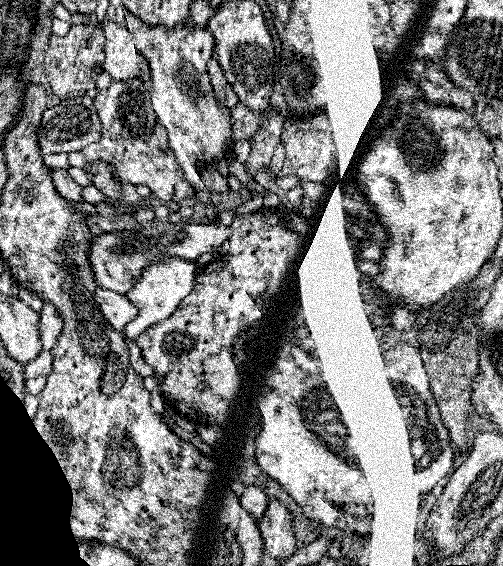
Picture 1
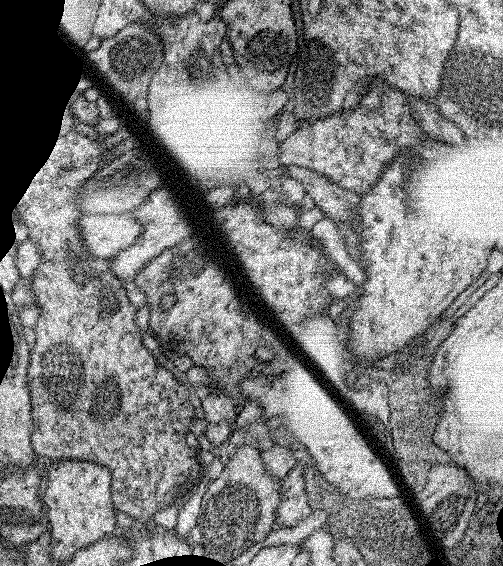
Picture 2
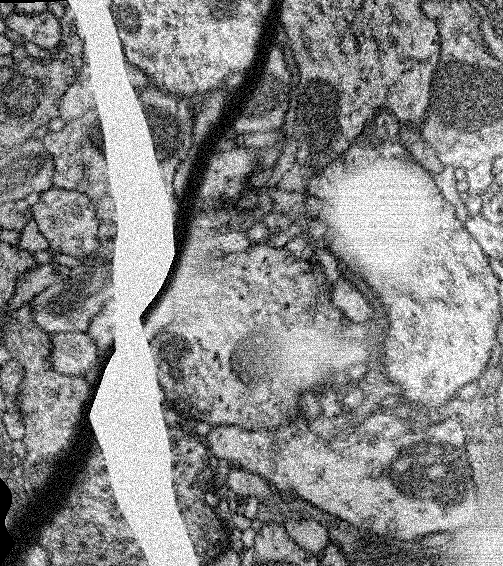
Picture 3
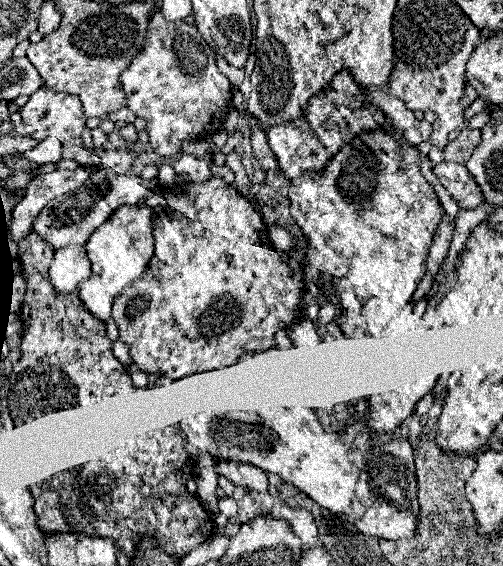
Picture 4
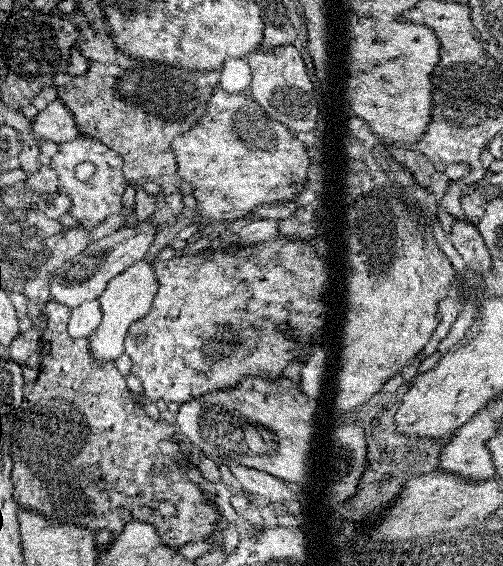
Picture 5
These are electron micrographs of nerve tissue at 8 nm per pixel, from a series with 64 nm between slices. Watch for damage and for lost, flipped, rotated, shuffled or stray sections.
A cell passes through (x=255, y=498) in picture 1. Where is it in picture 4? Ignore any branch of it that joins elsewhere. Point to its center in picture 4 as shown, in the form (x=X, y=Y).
(x=302, y=522)

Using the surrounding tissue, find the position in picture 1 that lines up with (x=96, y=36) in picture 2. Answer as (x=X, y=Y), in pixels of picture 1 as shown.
(x=104, y=76)

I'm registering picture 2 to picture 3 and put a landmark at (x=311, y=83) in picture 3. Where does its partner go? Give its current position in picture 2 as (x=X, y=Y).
(x=311, y=49)

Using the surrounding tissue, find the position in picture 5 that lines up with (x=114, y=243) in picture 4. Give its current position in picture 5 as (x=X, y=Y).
(x=127, y=290)

